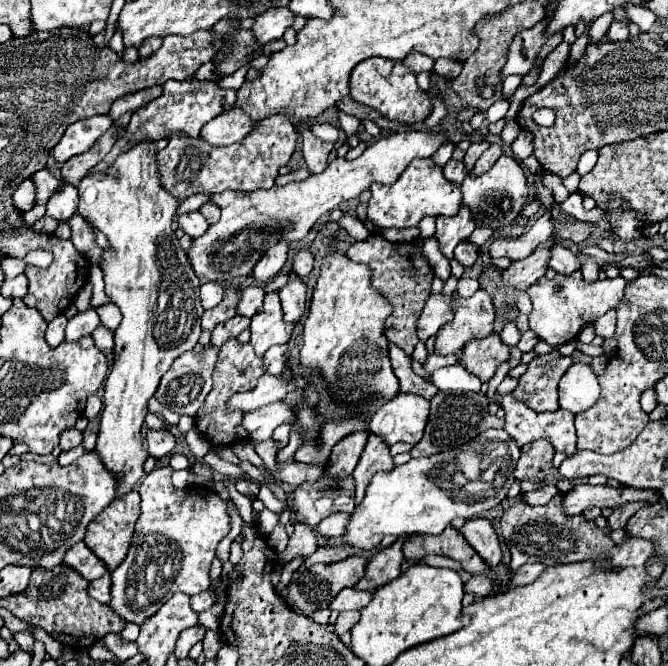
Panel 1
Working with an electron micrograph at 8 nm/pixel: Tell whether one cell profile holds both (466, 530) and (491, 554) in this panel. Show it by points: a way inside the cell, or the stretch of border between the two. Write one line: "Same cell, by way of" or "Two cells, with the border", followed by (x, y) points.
Same cell, by way of (479, 544)

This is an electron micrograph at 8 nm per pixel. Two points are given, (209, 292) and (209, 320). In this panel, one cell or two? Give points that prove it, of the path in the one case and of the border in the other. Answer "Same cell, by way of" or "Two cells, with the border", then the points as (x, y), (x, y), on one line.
Two cells, with the border (204, 311), (213, 309), (213, 307), (219, 305), (219, 303), (223, 300), (225, 285)

